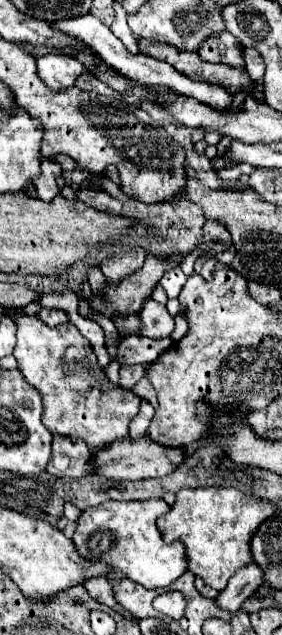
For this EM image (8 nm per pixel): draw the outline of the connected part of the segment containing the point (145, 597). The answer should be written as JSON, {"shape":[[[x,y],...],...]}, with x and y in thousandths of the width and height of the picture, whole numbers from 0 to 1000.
{"shape":[[[401,912],[394,924],[408,931],[408,943],[422,943],[422,953],[450,965],[479,969],[486,975],[507,975],[507,972],[574,975],[571,967],[546,959],[535,950],[550,943],[550,928],[493,924],[486,918],[457,912]]]}

